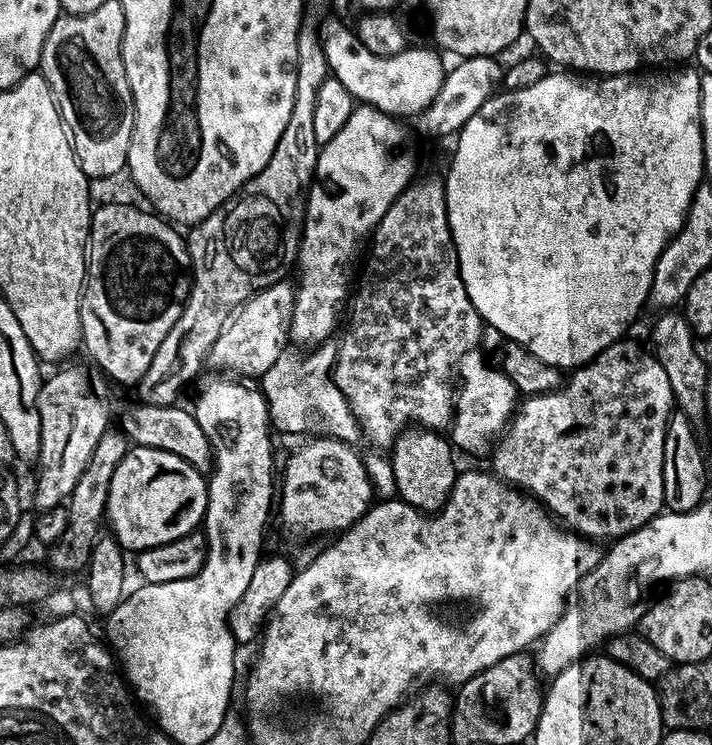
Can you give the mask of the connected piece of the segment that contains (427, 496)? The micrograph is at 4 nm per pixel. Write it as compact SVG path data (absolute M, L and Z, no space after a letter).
M409 426L400 432L390 449L395 495L420 512L435 514L448 500L458 475L454 449L449 439L433 429Z

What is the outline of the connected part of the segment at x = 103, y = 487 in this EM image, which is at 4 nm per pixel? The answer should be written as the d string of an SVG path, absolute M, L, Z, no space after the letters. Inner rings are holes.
M107 430L102 434L102 438L99 439L97 446L94 447L93 454L90 456L90 462L86 463L81 478L78 479L73 492L68 496L66 507L69 517L66 530L47 549L48 561L46 561L46 564L53 573L83 573L91 560L91 552L94 550L96 541L102 535L100 524L102 528L106 520L106 502L110 494L110 478L114 478L114 470L118 470L118 462L122 462L122 458L128 453L130 447L130 441L123 431L115 431Z

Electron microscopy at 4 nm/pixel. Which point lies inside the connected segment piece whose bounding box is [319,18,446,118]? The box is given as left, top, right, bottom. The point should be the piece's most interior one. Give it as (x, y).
(404, 84)

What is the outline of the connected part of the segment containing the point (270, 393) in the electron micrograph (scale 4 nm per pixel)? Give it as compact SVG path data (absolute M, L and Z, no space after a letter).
M332 342L317 344L303 356L303 351L284 350L274 366L259 377L258 387L268 403L268 413L272 419L272 427L277 433L287 428L296 428L299 424L316 423L325 436L347 438L356 442L362 433L358 418L354 418L354 410L350 410L350 402L338 390L332 381L332 367L336 364L337 345Z

